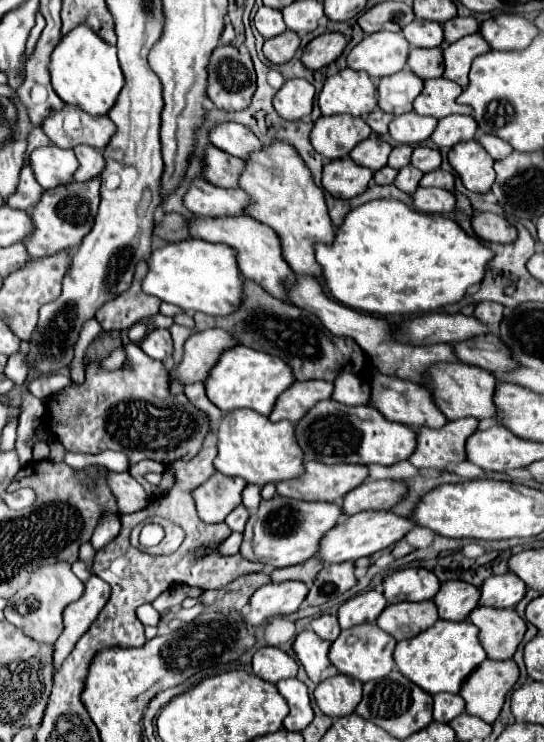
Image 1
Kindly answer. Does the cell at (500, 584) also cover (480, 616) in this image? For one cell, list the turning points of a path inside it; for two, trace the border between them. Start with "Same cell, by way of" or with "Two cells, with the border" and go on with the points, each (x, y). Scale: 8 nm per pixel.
Two cells, with the border (478, 606), (501, 609), (515, 608)

